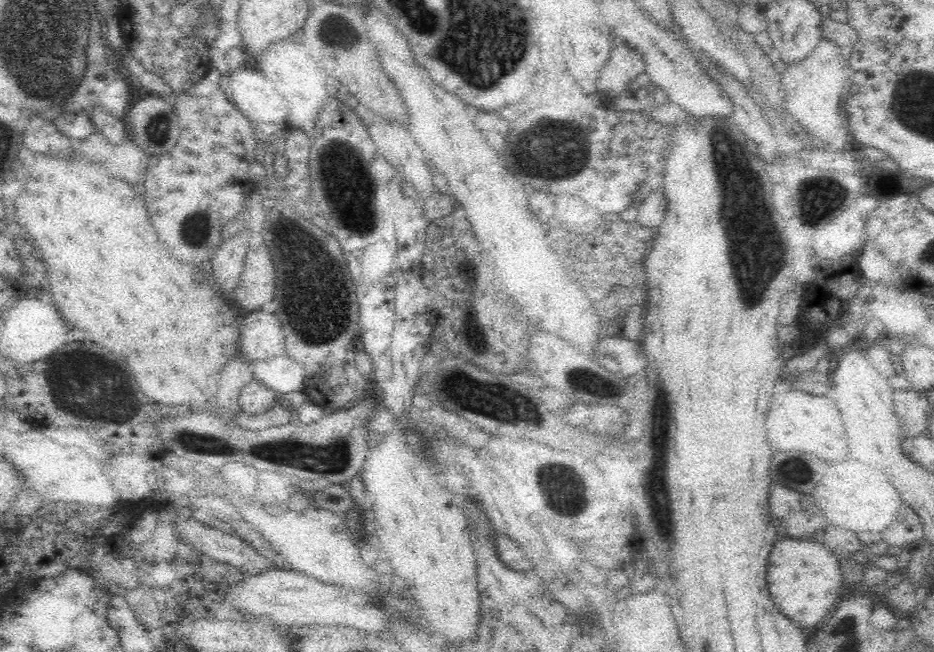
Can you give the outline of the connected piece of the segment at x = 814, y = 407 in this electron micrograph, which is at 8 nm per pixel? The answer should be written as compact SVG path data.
M778 390L767 413L767 440L774 452L812 453L827 463L849 458L846 430L832 395L813 396L799 391Z

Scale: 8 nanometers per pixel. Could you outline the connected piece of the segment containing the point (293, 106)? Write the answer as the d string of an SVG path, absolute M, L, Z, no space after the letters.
M292 39L272 43L260 57L261 63L258 62L254 66L280 90L280 94L284 96L285 102L289 106L284 130L304 131L308 137L315 140L316 120L319 119L319 112L324 110L326 100L330 96L326 78L322 76L320 66L312 60L302 44L298 44Z

